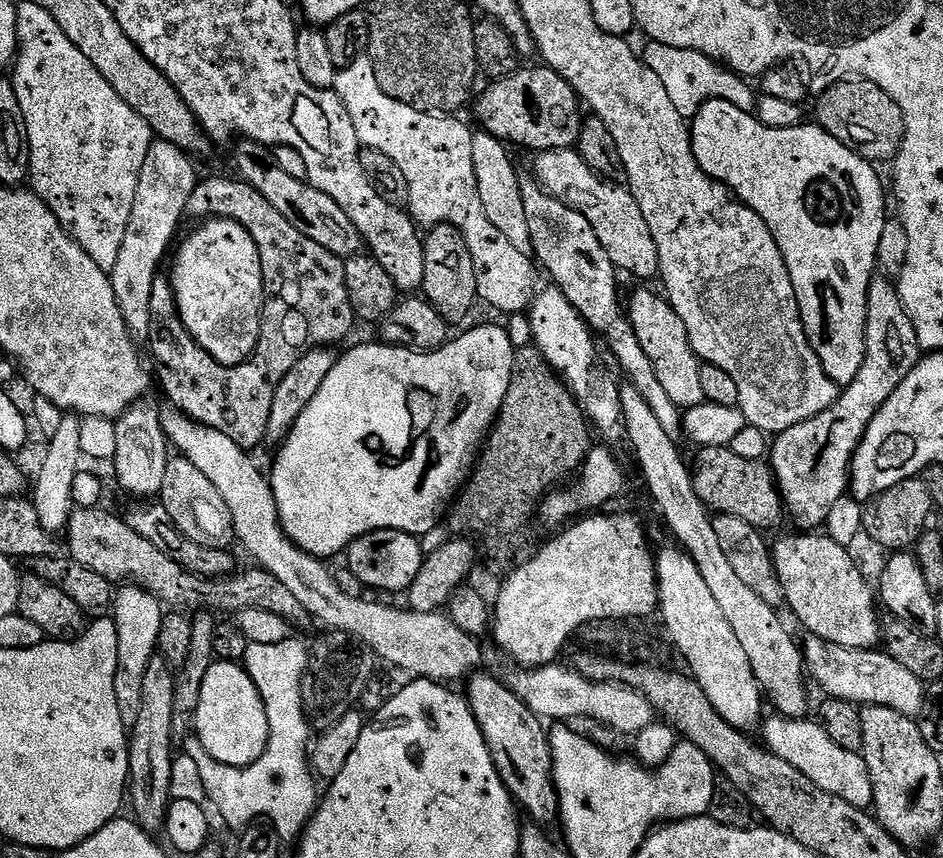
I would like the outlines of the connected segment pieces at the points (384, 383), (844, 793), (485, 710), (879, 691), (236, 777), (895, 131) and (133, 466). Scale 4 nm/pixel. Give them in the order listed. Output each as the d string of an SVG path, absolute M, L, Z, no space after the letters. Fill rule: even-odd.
M484 324L481 328L472 328L469 332L462 333L457 340L456 337L449 339L443 348L430 352L413 352L411 348L395 348L392 344L375 343L360 344L337 359L334 370L330 370L330 375L326 378L326 382L322 382L318 394L314 394L310 406L302 410L298 422L294 422L290 434L279 445L280 453L272 464L270 483L278 506L280 524L284 527L288 539L293 540L303 552L309 552L311 556L329 558L328 556L336 556L339 552L341 555L358 538L371 532L381 532L384 528L409 532L411 536L417 538L424 538L427 532L434 531L436 523L443 516L445 519L450 505L468 483L478 453L485 443L486 433L495 424L502 402L506 398L506 390L512 381L514 347L507 331L501 325L500 328L496 324Z
M772 714L767 720L768 717L763 721L762 729L764 728L763 743L769 752L790 762L794 770L806 774L806 778L810 778L814 786L822 786L826 794L834 794L842 798L842 802L850 802L850 806L855 808L868 810L873 807L872 783L868 777L868 767L859 751L851 752L838 746L830 735L826 734L822 724L815 719L791 720L789 716Z
M477 670L467 677L466 699L482 730L482 738L486 738L486 746L490 750L490 758L500 781L508 788L513 801L523 811L524 808L528 811L531 821L541 826L549 826L548 824L552 823L555 825L560 815L560 802L555 778L552 776L549 729L545 721L535 716L530 706L526 706L526 702L522 702L522 698L518 698L509 690L501 677L499 680L484 671Z
M809 635L808 641L803 641L802 651L804 654L804 663L806 672L809 677L816 679L818 687L824 691L825 697L834 699L842 699L848 703L857 706L886 706L898 710L898 714L919 717L920 711L924 709L924 697L926 695L925 681L914 678L914 674L910 674L910 670L906 670L906 666L902 666L898 662L894 662L894 658L883 650L869 650L867 648L847 648L846 646L838 646L834 642L826 642L822 638Z
M293 638L286 642L274 642L274 646L251 643L248 645L246 667L250 678L258 686L266 706L266 718L268 719L267 755L270 760L272 756L272 768L260 768L264 766L244 768L226 766L225 763L210 758L210 754L206 753L205 747L195 736L190 736L183 741L183 753L190 756L196 763L209 805L212 804L218 810L223 820L234 829L234 832L241 832L249 825L257 823L263 818L276 829L281 841L288 842L288 840L292 840L292 842L296 842L304 835L305 828L307 828L308 823L312 821L312 816L316 813L318 803L318 792L316 796L317 781L310 771L308 761L310 756L310 736L308 740L310 721L304 713L304 703L302 702L302 682L306 674L309 655L309 645L307 643L304 645L299 638Z
M841 78L819 93L816 104L815 123L826 129L842 146L854 150L863 160L895 161L904 141L904 115L898 110L898 102L874 86L874 82L859 78Z
M148 403L134 404L122 415L115 417L114 465L116 464L116 480L122 491L129 492L132 496L156 498L159 497L162 481L166 478L170 445L160 421L161 409Z

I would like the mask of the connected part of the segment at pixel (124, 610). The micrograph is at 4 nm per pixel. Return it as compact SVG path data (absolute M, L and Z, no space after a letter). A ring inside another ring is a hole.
M124 586L114 596L116 634L116 673L114 674L114 698L118 698L118 715L125 729L131 730L138 722L142 706L142 681L146 666L157 655L158 630L162 630L162 618L166 615L161 600L153 592L139 586Z

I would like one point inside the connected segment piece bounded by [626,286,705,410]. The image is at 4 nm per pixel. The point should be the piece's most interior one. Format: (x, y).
(659, 329)

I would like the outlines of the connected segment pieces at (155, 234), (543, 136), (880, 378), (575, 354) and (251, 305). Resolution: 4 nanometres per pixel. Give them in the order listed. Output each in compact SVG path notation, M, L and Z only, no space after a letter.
M153 139L146 154L146 162L142 162L142 174L138 174L134 210L130 210L126 238L122 238L118 263L110 275L114 296L118 298L118 310L122 310L122 318L126 318L128 331L140 342L147 341L150 330L150 294L154 294L154 278L161 275L160 263L163 262L164 255L166 260L177 239L180 219L185 219L190 194L194 194L198 183L196 168L192 164L195 164L193 157L178 146L165 140Z
M524 66L514 74L493 79L489 83L492 85L475 97L476 120L494 138L509 146L529 148L532 154L572 148L580 137L582 101L562 74L547 66L539 67Z
M877 274L872 277L866 298L866 354L862 358L862 370L858 370L858 378L850 382L840 393L840 399L833 402L822 414L810 418L806 422L798 422L798 426L790 426L790 430L779 433L770 444L770 467L776 478L776 486L784 499L784 506L790 520L800 530L816 530L827 525L830 509L834 502L842 498L850 488L852 459L878 410L902 386L906 374L914 370L914 366L922 359L922 349L918 342L918 334L914 334L914 322L910 322L910 314L902 306L900 289L889 277Z
M548 286L548 289L542 292L533 299L530 305L534 347L542 353L544 361L562 377L572 392L573 398L583 408L584 415L595 427L597 424L604 432L619 429L622 424L620 390L617 381L612 381L596 365L597 337L589 328L588 323L578 314L578 310L570 306L566 294L562 294L559 288Z
M209 218L185 238L179 241L172 260L170 279L176 295L176 305L180 320L186 330L222 366L234 367L243 364L252 357L256 343L260 337L260 314L264 310L264 279L262 278L262 262L258 254L258 246L254 246L254 238L238 222L233 220L217 220Z

